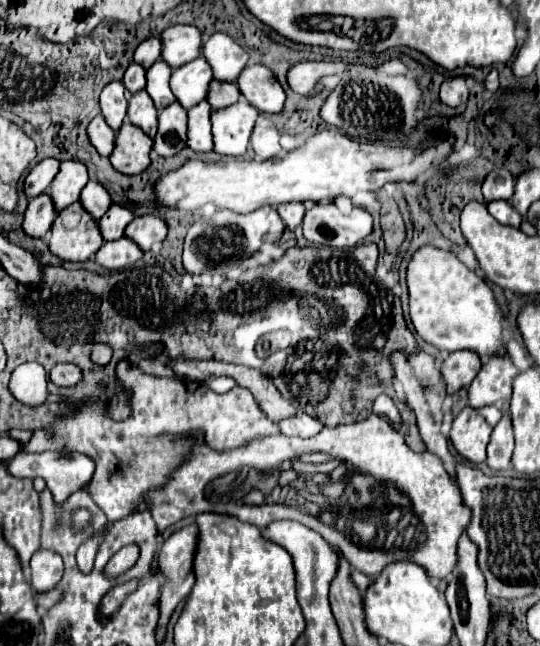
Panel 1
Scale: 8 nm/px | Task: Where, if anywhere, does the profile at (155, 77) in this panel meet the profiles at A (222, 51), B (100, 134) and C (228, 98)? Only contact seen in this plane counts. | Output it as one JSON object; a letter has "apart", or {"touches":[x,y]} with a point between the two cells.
{"A":"apart","B":"apart","C":"apart"}

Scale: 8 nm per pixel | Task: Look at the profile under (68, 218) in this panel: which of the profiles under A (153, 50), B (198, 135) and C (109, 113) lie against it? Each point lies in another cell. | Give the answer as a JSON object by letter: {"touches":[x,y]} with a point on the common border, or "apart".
{"A":"apart","B":"apart","C":"apart"}

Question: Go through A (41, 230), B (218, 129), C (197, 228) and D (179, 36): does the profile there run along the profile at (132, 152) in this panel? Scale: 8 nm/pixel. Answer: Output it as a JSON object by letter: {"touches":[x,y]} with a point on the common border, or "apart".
{"A":"apart","B":"apart","C":"apart","D":"apart"}

